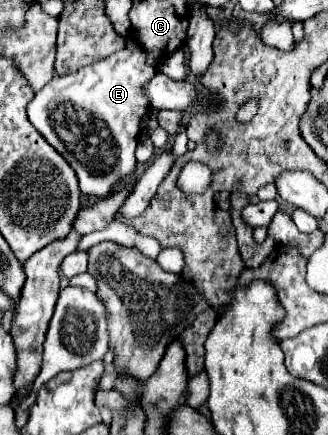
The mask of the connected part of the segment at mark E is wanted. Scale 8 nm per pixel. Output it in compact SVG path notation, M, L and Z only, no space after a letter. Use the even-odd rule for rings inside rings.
M122 49L96 65L86 65L74 75L54 75L34 99L28 103L28 119L40 131L40 135L70 163L78 175L80 191L90 199L104 199L112 187L130 179L136 173L136 145L142 135L142 119L148 111L148 97L144 97L144 85L156 75L156 69L146 63L146 53L138 49Z

